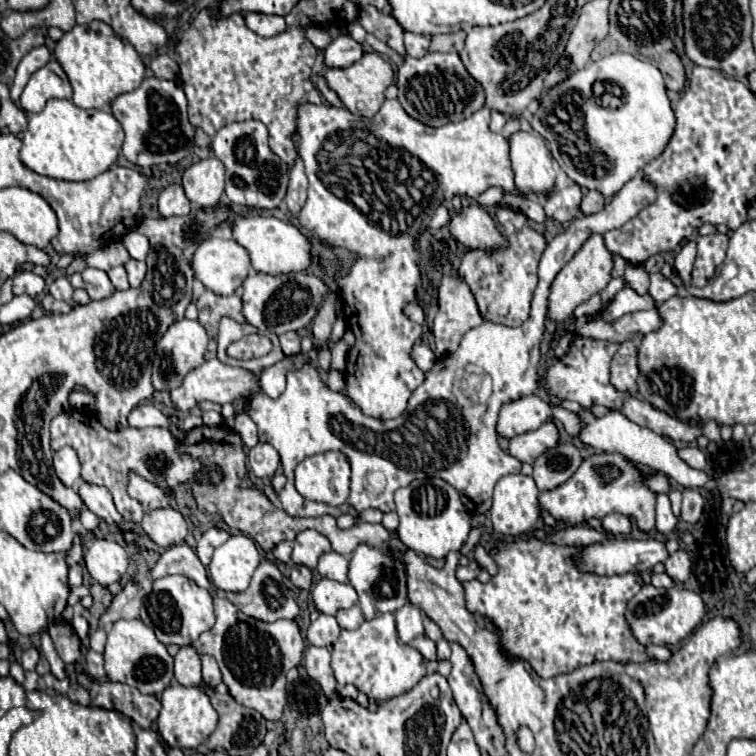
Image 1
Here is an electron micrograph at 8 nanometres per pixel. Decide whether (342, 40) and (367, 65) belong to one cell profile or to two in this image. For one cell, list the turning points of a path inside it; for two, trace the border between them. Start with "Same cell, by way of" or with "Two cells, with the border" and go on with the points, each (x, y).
Two cells, with the border (326, 69), (349, 68), (350, 66), (352, 66), (352, 64), (355, 64), (358, 60), (360, 60), (360, 58), (362, 58), (362, 56), (367, 51)

